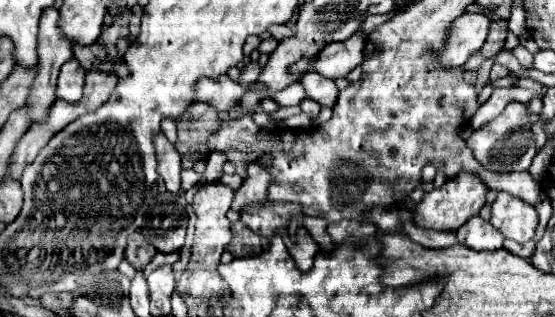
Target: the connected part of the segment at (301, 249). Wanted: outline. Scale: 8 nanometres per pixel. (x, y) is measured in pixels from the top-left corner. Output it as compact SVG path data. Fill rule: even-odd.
M302 225L298 227L298 231L300 231L300 237L298 237L296 243L288 241L288 251L292 253L296 265L302 271L308 271L312 267L312 263L314 263L314 255L316 255L318 247L316 247L316 241L306 233L306 229Z

